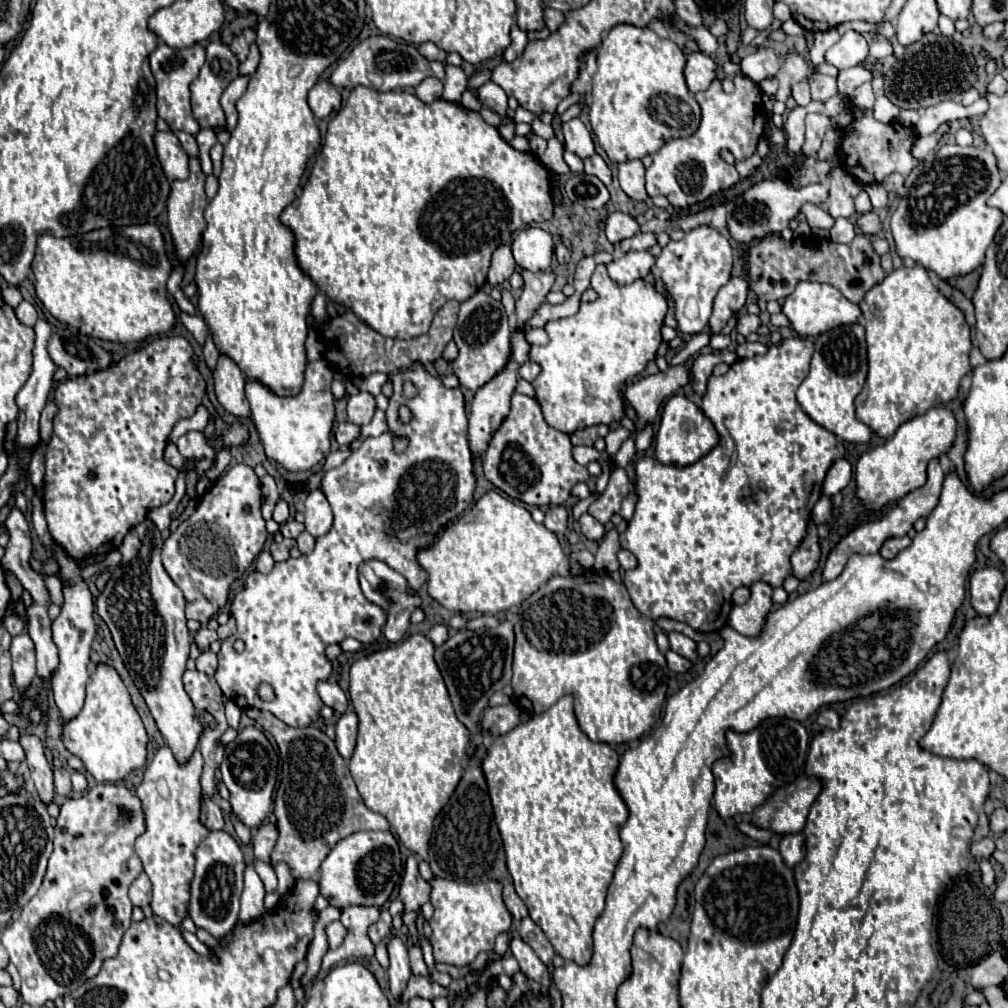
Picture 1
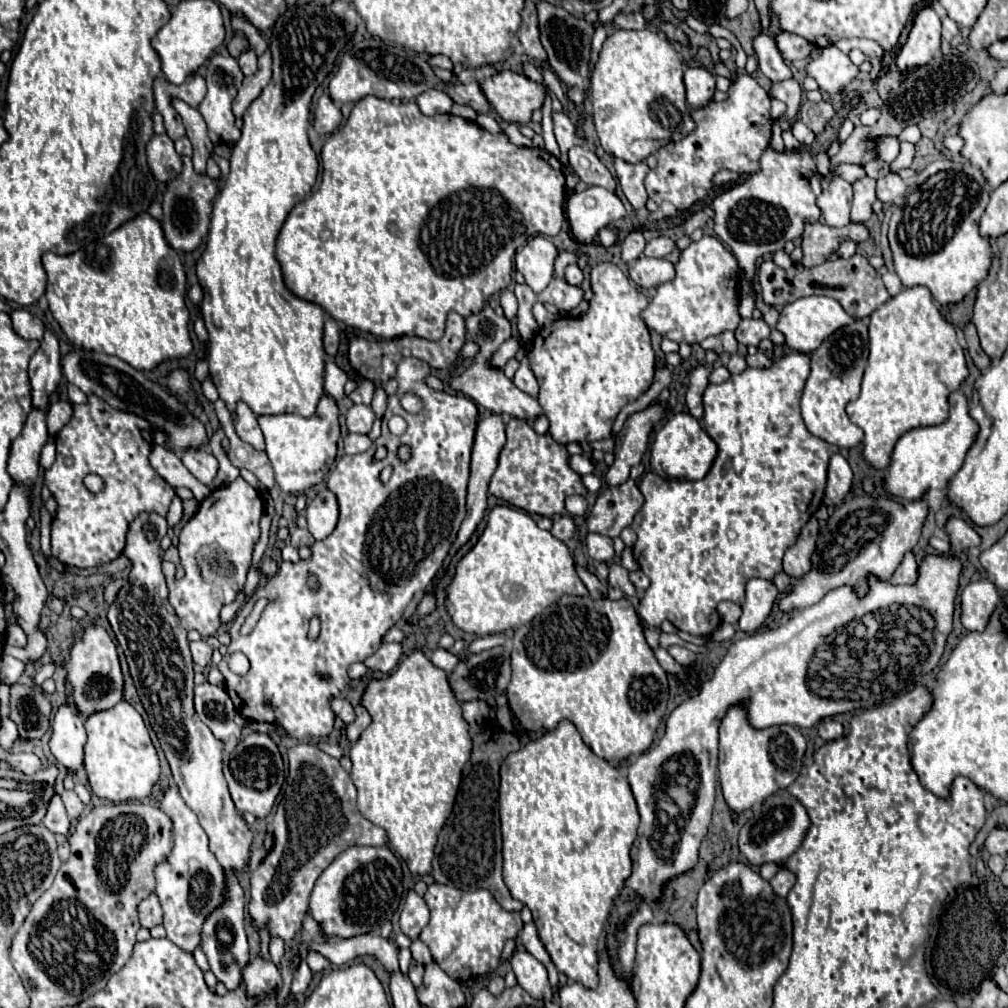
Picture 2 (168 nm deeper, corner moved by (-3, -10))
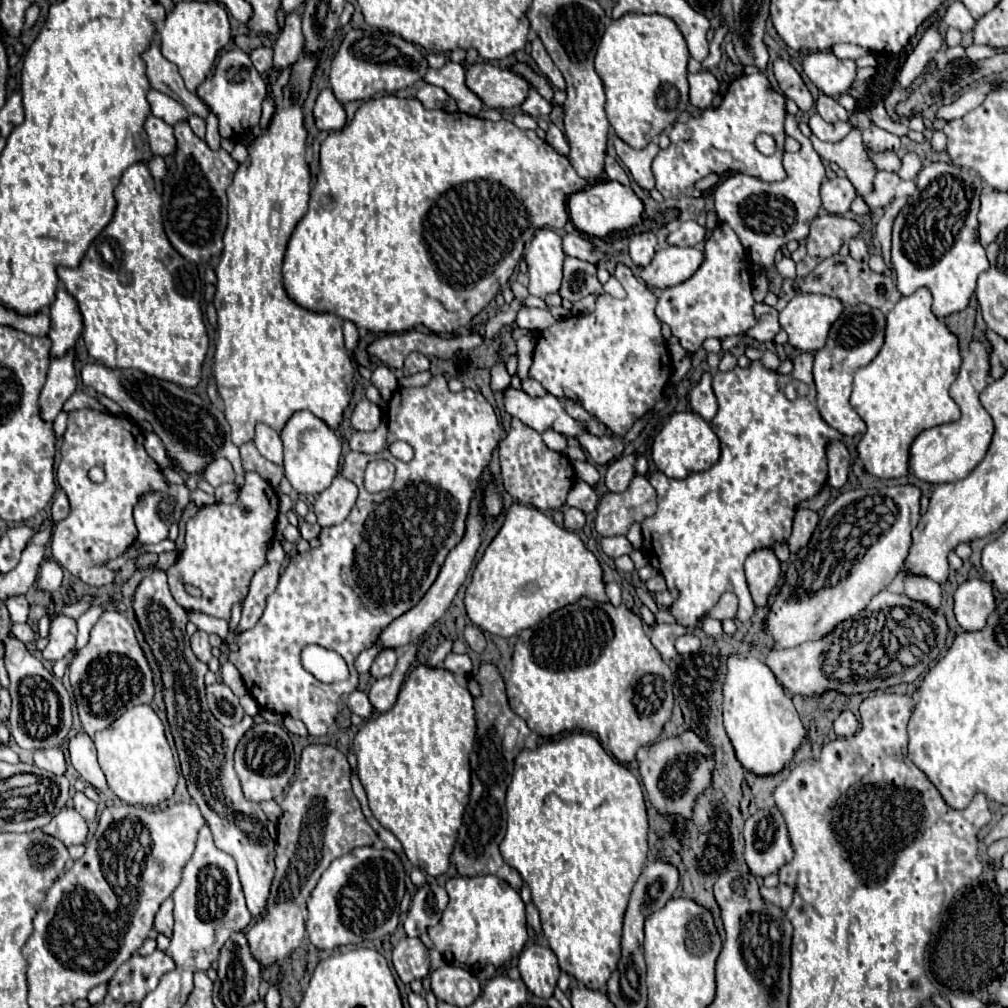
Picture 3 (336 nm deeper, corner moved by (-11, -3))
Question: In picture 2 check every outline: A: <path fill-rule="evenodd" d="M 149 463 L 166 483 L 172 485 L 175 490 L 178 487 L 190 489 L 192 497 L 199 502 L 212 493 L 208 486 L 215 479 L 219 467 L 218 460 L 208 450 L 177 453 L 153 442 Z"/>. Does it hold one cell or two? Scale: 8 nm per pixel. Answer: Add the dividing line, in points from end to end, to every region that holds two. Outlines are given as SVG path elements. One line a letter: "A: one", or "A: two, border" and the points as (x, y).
A: two, border (179, 453), (182, 464), (199, 481), (207, 486)

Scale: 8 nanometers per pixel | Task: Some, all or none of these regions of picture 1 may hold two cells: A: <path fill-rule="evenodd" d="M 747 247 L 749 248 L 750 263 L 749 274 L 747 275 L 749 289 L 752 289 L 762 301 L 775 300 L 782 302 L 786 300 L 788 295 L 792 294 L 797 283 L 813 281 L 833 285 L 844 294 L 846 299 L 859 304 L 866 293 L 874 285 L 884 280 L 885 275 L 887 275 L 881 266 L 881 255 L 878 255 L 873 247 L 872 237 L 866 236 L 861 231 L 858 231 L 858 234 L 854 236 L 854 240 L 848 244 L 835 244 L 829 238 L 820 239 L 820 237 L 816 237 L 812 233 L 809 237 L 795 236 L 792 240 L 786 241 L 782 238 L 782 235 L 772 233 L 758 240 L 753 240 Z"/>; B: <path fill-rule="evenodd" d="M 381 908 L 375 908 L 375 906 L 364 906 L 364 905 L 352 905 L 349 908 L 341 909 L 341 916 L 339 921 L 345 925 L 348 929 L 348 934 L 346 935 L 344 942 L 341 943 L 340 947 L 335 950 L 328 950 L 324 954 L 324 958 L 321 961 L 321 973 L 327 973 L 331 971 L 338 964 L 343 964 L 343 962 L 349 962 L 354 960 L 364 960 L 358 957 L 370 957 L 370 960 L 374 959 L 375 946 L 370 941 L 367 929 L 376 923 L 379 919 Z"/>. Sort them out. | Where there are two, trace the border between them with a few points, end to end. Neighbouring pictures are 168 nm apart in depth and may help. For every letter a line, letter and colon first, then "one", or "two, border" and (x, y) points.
A: one
B: one

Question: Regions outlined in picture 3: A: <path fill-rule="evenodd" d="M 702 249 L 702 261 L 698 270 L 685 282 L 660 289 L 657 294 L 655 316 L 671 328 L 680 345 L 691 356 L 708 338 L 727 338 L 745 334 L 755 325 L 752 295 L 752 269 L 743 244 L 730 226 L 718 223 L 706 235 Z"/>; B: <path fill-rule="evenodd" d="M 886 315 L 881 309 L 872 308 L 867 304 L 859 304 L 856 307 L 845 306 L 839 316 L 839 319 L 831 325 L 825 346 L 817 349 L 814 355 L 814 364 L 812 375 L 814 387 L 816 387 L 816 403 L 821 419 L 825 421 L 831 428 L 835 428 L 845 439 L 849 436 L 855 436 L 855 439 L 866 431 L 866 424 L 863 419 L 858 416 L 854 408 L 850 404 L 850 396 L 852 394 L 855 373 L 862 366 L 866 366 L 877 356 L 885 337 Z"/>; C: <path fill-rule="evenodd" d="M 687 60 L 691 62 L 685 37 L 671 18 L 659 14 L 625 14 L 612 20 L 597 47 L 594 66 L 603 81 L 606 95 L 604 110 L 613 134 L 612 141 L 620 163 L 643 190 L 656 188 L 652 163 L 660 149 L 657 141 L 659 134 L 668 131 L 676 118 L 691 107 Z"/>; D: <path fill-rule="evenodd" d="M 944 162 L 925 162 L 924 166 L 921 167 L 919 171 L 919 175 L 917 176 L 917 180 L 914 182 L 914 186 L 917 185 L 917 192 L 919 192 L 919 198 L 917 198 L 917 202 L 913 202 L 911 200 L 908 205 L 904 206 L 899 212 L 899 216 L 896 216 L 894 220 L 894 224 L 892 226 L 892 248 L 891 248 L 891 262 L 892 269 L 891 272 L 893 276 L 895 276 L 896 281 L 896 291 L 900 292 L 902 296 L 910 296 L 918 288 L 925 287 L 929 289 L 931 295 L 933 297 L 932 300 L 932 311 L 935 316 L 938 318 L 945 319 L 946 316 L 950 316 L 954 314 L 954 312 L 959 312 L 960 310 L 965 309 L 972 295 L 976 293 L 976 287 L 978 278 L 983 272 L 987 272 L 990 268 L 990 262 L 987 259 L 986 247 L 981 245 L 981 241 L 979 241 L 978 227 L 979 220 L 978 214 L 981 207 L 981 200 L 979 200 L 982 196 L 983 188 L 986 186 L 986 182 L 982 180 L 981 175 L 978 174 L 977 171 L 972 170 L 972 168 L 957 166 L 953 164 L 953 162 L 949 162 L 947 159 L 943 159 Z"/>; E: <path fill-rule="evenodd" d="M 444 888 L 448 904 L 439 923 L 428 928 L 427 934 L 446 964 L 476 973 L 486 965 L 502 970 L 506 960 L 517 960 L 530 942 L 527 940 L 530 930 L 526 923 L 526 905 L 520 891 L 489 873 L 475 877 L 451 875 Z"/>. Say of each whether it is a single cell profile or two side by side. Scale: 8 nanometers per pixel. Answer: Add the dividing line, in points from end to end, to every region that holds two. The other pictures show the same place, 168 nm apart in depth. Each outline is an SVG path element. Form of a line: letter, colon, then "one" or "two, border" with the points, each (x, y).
A: one
B: one
C: two, border (613, 135), (617, 135), (637, 149), (643, 147), (651, 140), (656, 140)
D: one
E: one

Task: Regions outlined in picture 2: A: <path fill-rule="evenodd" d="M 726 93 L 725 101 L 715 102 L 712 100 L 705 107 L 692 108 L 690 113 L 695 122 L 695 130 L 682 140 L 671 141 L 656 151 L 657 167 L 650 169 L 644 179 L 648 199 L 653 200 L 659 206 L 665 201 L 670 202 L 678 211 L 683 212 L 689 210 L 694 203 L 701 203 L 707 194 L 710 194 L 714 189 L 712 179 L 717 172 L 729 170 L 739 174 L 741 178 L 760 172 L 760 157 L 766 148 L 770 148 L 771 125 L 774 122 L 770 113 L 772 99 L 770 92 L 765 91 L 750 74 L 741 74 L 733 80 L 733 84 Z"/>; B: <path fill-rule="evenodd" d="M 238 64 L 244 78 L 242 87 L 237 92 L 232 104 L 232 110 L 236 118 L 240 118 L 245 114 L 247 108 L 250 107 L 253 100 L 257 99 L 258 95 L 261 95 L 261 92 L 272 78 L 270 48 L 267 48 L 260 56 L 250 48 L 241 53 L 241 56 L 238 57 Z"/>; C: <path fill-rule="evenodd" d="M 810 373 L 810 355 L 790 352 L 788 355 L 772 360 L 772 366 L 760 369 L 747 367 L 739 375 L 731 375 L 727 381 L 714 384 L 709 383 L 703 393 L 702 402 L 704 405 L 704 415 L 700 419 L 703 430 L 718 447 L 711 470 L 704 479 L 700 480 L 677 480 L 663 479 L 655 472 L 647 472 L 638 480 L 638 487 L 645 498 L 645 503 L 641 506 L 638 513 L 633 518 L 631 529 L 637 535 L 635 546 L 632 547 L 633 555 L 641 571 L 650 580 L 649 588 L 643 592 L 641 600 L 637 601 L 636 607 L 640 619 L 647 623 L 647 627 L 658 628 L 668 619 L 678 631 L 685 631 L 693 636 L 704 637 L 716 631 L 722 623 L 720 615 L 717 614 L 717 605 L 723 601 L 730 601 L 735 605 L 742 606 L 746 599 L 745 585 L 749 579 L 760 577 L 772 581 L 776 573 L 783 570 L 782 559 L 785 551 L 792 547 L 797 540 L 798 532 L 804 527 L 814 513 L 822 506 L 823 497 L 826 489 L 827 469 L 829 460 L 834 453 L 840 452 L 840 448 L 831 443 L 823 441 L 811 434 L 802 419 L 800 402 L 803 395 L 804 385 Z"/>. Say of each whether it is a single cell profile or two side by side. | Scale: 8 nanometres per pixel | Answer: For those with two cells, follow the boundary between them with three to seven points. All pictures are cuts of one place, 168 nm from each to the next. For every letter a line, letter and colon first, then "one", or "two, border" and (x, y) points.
A: one
B: two, border (258, 56), (256, 70), (244, 76)
C: one

